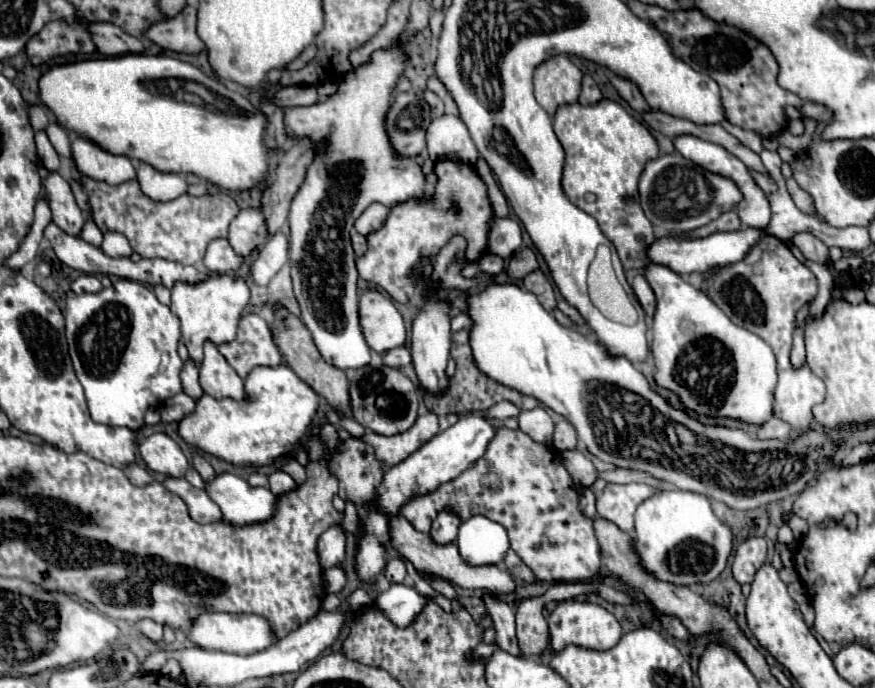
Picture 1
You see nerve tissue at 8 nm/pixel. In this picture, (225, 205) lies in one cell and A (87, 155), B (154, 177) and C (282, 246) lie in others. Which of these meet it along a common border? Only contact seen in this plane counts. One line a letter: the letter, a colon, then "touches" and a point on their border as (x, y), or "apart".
A: touches (106, 181)
B: touches (155, 199)
C: apart

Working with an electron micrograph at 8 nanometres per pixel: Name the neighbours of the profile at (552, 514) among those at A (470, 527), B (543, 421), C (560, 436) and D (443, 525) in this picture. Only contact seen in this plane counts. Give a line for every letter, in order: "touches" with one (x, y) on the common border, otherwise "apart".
A: touches (493, 521)
B: touches (532, 437)
C: touches (554, 449)
D: touches (440, 510)

